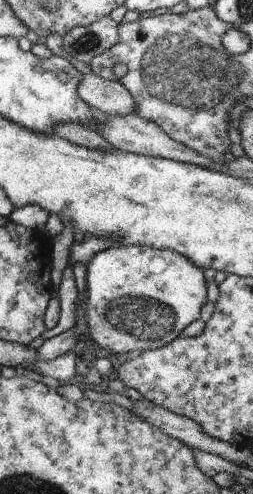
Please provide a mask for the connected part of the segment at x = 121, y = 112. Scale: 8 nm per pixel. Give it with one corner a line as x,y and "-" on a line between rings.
95,74
82,75
77,95
98,113
123,117
134,113
136,105
131,94
117,80
106,80

